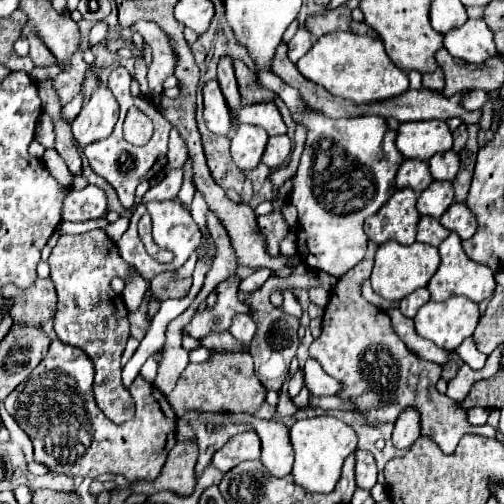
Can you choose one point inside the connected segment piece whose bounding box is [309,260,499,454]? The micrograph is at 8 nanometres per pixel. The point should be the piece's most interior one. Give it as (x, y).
(377, 372)

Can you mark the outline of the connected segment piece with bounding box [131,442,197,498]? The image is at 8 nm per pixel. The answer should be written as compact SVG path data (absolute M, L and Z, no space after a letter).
M177 442L163 468L161 474L151 482L131 482L133 494L155 494L161 490L169 490L177 496L191 496L195 490L195 466L197 460L197 444L195 442Z

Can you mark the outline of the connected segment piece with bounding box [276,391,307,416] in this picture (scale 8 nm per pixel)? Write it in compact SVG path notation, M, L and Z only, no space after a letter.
M279 391L278 396L278 404L277 404L277 414L279 416L293 416L299 409L305 409L307 406L303 408L295 408L294 404L291 404L291 398L285 394L281 393L282 391Z

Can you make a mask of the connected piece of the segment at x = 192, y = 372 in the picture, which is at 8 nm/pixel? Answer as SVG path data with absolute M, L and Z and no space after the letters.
M209 350L211 358L203 364L189 364L179 376L173 392L167 396L175 414L181 416L185 410L221 410L221 412L249 412L255 414L265 402L265 388L253 372L253 358L249 350L235 354L219 354L219 350Z

